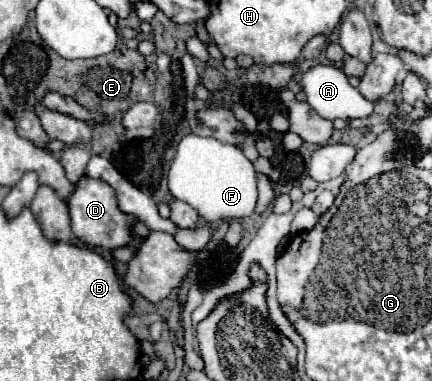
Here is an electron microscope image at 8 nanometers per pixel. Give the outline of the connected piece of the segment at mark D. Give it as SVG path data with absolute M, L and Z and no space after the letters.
M82 175L68 197L68 209L72 217L72 231L78 239L82 239L88 247L96 251L114 251L120 247L126 247L132 241L132 229L138 221L136 215L124 213L118 207L116 191L102 179L90 179L88 175Z

